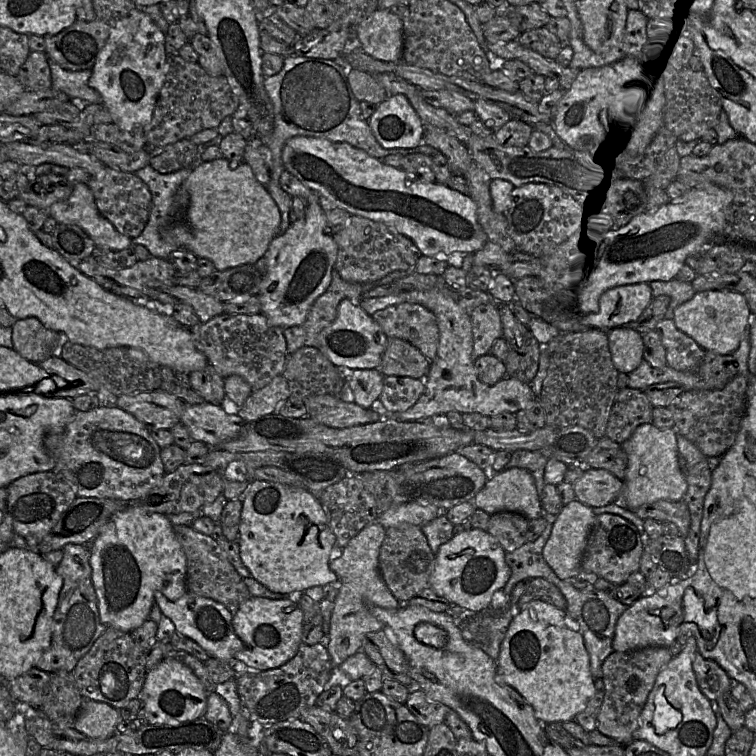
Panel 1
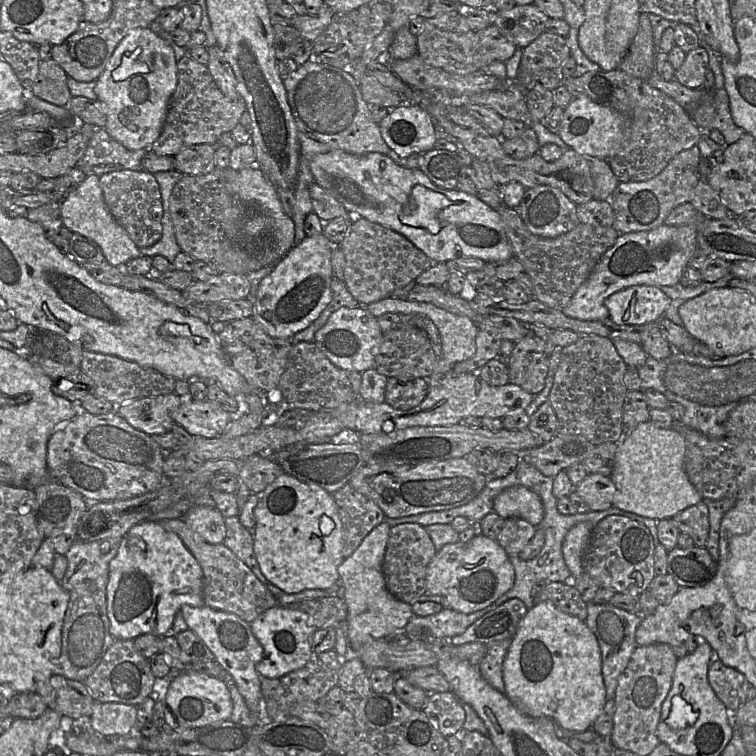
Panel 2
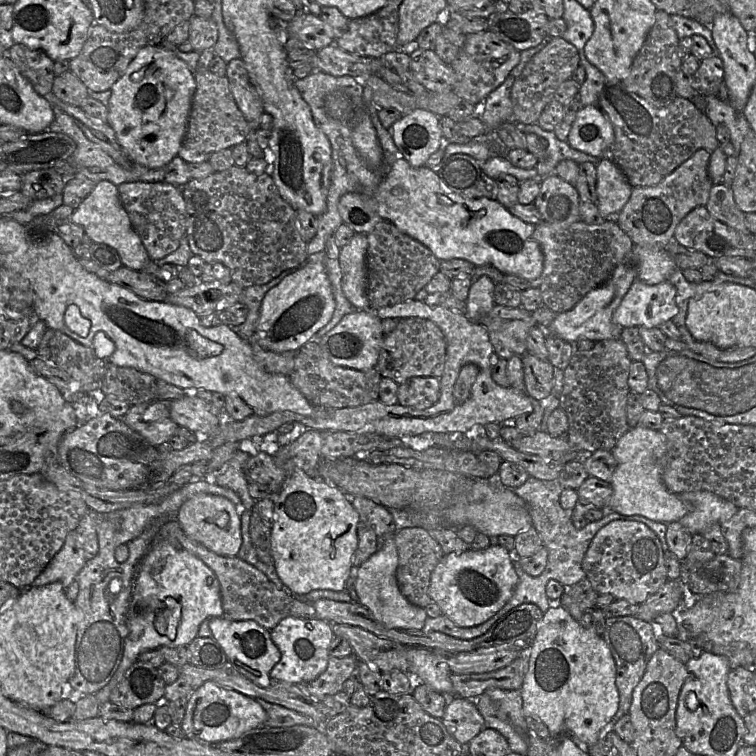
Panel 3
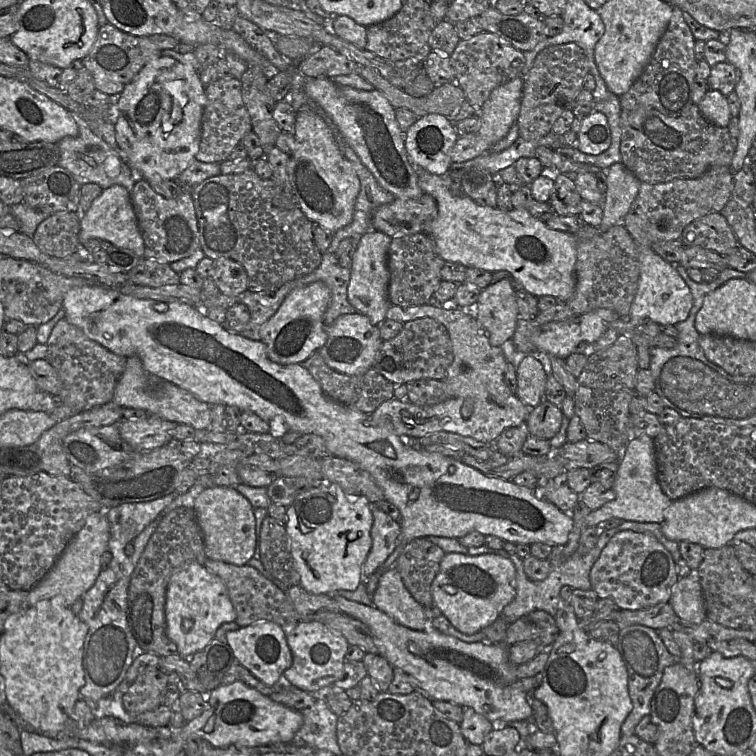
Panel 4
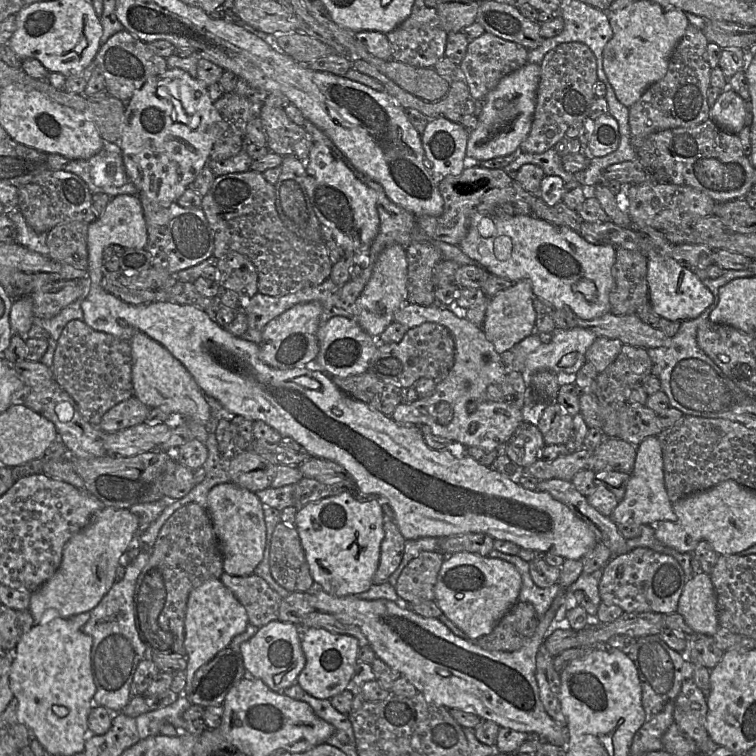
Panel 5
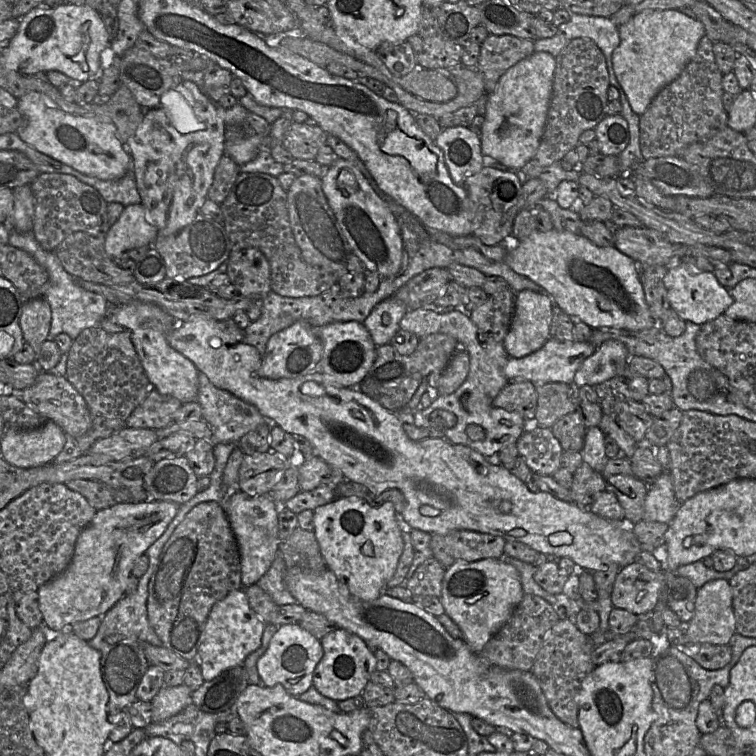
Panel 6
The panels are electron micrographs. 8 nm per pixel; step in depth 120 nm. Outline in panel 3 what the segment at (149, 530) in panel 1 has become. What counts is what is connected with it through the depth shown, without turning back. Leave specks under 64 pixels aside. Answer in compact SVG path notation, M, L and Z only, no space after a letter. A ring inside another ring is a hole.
M169 542L154 543L139 562L134 575L126 612L129 633L118 671L101 690L94 695L85 695L76 702L72 719L98 717L100 705L109 701L112 690L142 652L161 646L187 647L198 636L204 621L223 615L220 584L214 572L183 548L177 548Z

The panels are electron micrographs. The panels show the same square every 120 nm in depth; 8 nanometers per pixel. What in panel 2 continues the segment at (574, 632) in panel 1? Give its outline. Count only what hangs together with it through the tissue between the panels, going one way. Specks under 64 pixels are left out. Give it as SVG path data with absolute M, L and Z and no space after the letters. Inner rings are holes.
M546 601L536 602L522 619L504 658L502 678L505 694L517 708L530 716L548 718L556 726L572 732L591 729L607 699L595 635L584 621Z

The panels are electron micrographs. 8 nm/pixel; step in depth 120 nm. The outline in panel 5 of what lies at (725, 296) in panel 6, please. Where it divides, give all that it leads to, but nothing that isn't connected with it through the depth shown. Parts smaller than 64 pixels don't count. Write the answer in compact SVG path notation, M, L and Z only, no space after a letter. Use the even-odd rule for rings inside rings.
M656 248L649 249L646 257L649 301L660 317L672 321L693 320L714 303L713 293L694 271L682 266L673 258L663 255Z

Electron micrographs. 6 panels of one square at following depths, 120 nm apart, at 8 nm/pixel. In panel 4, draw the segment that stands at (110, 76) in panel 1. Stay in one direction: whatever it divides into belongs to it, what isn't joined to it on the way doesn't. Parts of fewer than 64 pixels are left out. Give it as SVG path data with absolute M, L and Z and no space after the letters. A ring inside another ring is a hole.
M161 55L149 61L125 86L117 102L114 128L118 150L139 178L147 182L173 181L196 160L205 102L205 86L198 72L191 65L185 65L168 56Z

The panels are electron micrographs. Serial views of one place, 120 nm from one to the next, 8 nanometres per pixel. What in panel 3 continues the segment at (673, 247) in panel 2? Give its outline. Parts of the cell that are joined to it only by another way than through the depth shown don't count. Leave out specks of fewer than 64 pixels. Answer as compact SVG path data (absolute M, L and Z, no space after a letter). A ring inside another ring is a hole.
M634 245L629 254L614 270L611 277L602 285L588 292L571 310L557 314L546 332L575 344L581 339L597 342L606 339L618 339L621 329L613 322L613 314L635 280L653 285L667 281L678 269L668 249Z

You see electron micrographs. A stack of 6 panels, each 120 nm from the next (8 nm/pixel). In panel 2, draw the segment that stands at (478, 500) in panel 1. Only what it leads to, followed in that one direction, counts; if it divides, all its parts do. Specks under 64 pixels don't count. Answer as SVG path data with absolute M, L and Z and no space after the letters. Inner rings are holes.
M522 485L512 486L493 501L493 511L502 518L518 517L534 526L539 526L544 517L544 507L540 497Z

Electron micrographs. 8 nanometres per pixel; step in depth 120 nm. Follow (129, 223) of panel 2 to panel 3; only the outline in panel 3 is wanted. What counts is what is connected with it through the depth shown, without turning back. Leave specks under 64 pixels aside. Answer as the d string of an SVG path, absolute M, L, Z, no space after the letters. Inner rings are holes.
M135 181L118 187L121 204L139 235L151 261L173 253L186 235L186 204L180 187L162 182Z

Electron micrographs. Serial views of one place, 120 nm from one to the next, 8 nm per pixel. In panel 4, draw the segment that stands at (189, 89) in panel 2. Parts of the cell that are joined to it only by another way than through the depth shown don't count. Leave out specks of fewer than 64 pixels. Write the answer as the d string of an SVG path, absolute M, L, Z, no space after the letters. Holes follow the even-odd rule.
M223 79L207 85L206 102L201 120L201 139L196 160L204 163L222 163L244 136L252 130L251 118L242 97L239 79Z

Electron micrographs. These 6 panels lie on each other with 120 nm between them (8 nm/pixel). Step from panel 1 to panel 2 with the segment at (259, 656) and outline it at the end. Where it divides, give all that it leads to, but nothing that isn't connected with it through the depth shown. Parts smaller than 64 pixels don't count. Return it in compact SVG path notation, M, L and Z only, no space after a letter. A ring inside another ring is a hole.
M276 606L266 610L250 623L252 633L264 650L263 659L256 665L260 676L281 678L304 667L313 653L311 636L316 627L310 616L298 609Z

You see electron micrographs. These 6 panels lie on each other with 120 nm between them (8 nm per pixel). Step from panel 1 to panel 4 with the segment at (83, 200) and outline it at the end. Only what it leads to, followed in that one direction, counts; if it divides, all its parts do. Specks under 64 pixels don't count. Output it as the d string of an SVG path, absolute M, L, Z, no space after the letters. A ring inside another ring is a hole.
M114 185L103 189L81 218L80 228L79 243L81 245L91 238L102 239L111 242L116 247L129 249L137 256L145 258L145 243L132 205L130 192L123 186Z

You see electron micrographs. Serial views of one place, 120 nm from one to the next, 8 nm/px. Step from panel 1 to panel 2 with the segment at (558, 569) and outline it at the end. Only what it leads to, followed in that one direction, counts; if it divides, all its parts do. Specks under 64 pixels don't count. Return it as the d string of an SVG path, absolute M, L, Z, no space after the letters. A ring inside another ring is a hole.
M580 522L573 526L566 534L562 553L565 564L571 576L578 578L583 572L583 556L588 546L594 525L589 522Z

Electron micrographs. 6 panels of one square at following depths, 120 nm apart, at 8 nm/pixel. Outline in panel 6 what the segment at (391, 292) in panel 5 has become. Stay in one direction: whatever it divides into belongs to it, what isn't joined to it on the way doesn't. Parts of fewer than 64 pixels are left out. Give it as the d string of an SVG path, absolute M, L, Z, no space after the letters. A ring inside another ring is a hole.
M393 296L380 302L371 311L363 325L377 347L390 343L407 311L406 305Z

